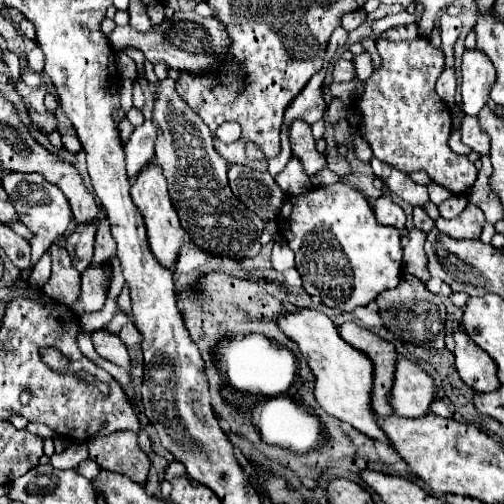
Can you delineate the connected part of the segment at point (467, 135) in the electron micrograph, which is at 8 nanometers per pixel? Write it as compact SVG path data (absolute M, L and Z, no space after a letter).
M465 115L461 133L463 133L461 141L469 145L473 151L477 151L479 155L489 153L489 135L485 135L485 131L481 129L477 115Z

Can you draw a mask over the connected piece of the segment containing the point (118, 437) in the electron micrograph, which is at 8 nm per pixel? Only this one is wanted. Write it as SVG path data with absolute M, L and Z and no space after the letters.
M115 431L111 435L97 435L89 443L91 459L103 469L131 477L135 483L145 483L151 467L149 457L141 451L137 443L137 433Z

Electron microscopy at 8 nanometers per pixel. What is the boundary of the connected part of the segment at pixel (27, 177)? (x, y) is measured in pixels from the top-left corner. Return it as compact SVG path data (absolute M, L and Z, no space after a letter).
M9 173L3 177L3 189L7 191L9 199L13 201L21 223L27 225L33 233L35 239L31 241L31 257L33 257L33 265L39 261L39 257L45 253L45 249L49 249L49 245L67 231L69 223L73 221L73 211L71 205L67 201L67 197L49 181L45 181L45 177L41 177L39 173Z

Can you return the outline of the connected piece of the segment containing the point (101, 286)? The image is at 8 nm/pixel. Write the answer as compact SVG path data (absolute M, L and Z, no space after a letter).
M103 263L99 265L89 265L83 275L81 275L81 301L77 301L75 305L71 305L73 313L77 313L77 317L81 317L83 313L89 311L99 311L105 303L107 297L107 289L109 289L109 275L105 273L107 267Z

